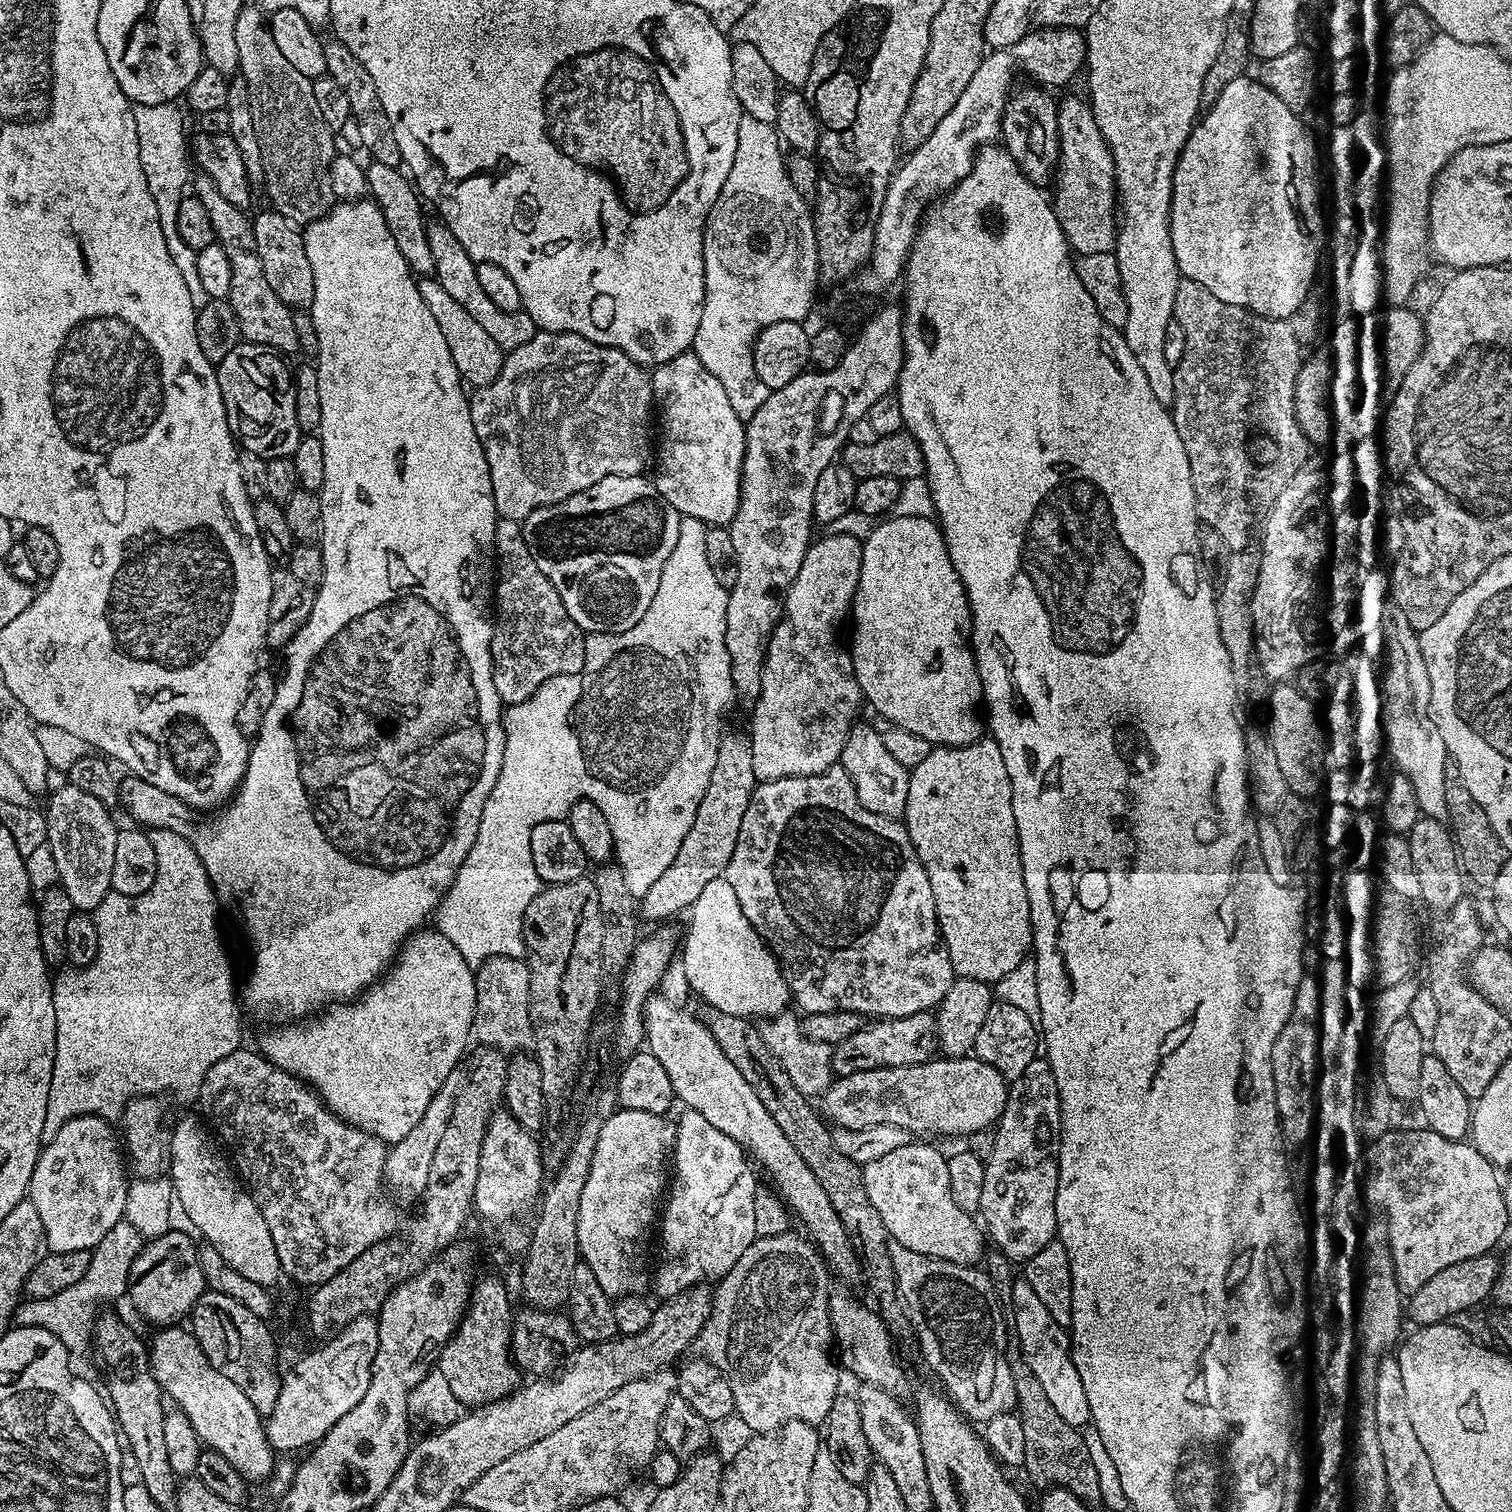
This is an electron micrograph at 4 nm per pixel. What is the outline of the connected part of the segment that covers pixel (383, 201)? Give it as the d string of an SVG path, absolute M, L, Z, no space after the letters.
M372 160L367 165L366 173L367 191L382 210L382 218L386 218L386 227L390 230L390 238L394 238L398 250L402 250L402 258L406 258L417 277L431 277L434 273L434 254L430 250L428 224L424 220L425 205L416 185L400 168L382 166L382 162L377 160Z

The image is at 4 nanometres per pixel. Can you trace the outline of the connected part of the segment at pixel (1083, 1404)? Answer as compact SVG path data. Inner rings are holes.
M1013 1279L1010 1320L1014 1325L1014 1340L1020 1355L1024 1357L1026 1366L1034 1370L1034 1378L1038 1378L1038 1383L1042 1385L1046 1399L1054 1405L1054 1410L1065 1422L1083 1429L1091 1421L1092 1415L1090 1402L1086 1402L1086 1390L1082 1390L1082 1378L1078 1378L1078 1370L1072 1361L1069 1333L1065 1325L1054 1322L1054 1314L1046 1310L1046 1305L1040 1301L1038 1294L1034 1294L1026 1279Z

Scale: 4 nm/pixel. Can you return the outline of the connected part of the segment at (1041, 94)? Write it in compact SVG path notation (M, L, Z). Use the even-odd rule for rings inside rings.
M1040 86L1032 88L1017 87L1009 95L1008 105L1000 119L1000 136L1003 147L1018 162L1022 174L1030 182L1041 186L1053 183L1056 164L1060 160L1060 135L1058 134L1058 104L1052 101L1051 91ZM1017 91L1017 92L1016 92Z

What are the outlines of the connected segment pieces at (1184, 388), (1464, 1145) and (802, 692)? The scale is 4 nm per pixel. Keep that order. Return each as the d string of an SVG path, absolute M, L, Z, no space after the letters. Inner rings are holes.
M1181 279L1178 294L1174 298L1172 314L1186 334L1186 350L1182 350L1182 358L1172 370L1174 374L1174 398L1170 405L1170 411L1174 426L1178 430L1178 438L1182 438L1182 446L1186 446L1186 458L1190 458L1190 478L1194 482L1196 515L1203 527L1215 530L1218 533L1218 538L1222 538L1225 549L1244 550L1251 545L1248 544L1251 540L1253 543L1254 533L1264 517L1267 516L1268 507L1272 505L1274 498L1278 498L1278 494L1282 494L1282 490L1290 482L1290 478L1294 478L1296 471L1309 463L1308 448L1310 449L1310 441L1308 435L1300 429L1299 422L1296 421L1296 403L1294 402L1296 383L1302 363L1302 355L1300 356L1302 342L1294 334L1288 320L1271 320L1265 316L1254 314L1242 306L1222 302L1222 298L1214 298L1214 294L1210 294L1210 290L1206 290L1206 286L1202 286L1193 280ZM1272 438L1274 438L1274 442L1278 444L1280 450L1272 450Z
M1427 1126L1419 1127L1409 1132L1383 1132L1367 1145L1362 1156L1364 1198L1371 1207L1373 1204L1380 1211L1377 1213L1388 1224L1394 1274L1404 1294L1422 1290L1422 1286L1426 1286L1434 1274L1446 1270L1446 1266L1454 1266L1454 1262L1466 1262L1466 1258L1489 1255L1493 1251L1492 1247L1503 1238L1504 1231L1510 1228L1502 1180L1496 1165L1482 1158L1471 1142L1442 1138L1442 1134Z
M825 534L821 540L819 538L813 539L802 558L802 566L799 568L794 582L789 586L786 595L783 597L782 616L786 623L777 624L776 629L772 631L772 635L768 638L768 651L764 653L764 667L762 669L762 690L759 698L751 705L752 732L750 731L750 743L752 746L754 774L757 781L777 780L787 776L813 776L814 774L822 774L827 768L833 768L835 764L840 763L842 746L846 746L848 731L851 730L853 724L857 723L858 716L856 716L856 711L859 710L860 704L862 705L858 678L854 674L854 666L852 665L852 653L845 645L844 648L840 645L840 627L843 624L845 627L846 621L850 616L852 599L858 586L858 574L862 568L863 549L864 545L861 537L851 536L850 534Z

